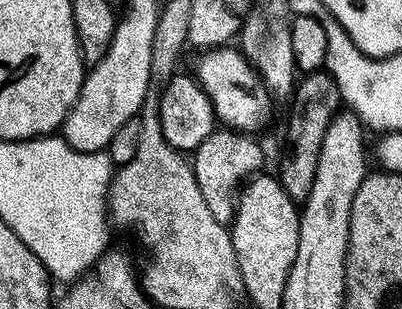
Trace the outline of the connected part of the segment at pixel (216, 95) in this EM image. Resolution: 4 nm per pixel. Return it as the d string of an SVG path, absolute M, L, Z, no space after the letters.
M213 48L203 51L196 62L194 77L206 92L216 110L216 117L225 127L237 132L256 132L268 118L270 91L253 70L248 59L236 48Z

